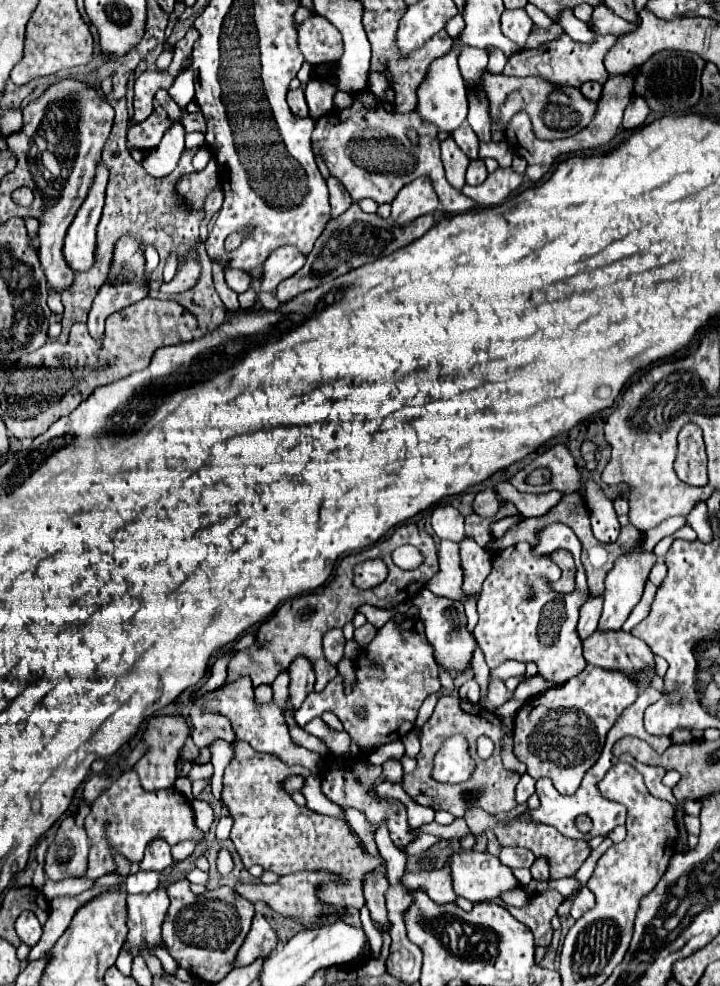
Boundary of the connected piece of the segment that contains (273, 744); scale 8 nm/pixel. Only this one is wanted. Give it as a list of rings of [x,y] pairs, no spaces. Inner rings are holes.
[[[241,677],[237,683],[231,685],[223,685],[221,689],[203,695],[201,699],[195,701],[195,705],[205,705],[205,707],[213,707],[219,709],[225,717],[231,717],[231,723],[235,723],[235,735],[237,741],[247,741],[255,751],[265,751],[265,753],[275,753],[277,757],[281,757],[283,763],[287,765],[303,765],[307,769],[311,769],[313,775],[319,775],[321,765],[323,765],[323,757],[319,753],[307,751],[303,747],[293,745],[287,723],[283,719],[283,711],[275,705],[257,705],[255,703],[255,695],[253,695],[253,685],[249,677]]]

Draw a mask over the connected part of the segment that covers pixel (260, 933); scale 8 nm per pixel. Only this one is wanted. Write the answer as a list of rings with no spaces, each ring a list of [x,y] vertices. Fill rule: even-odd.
[[[263,915],[253,917],[251,931],[247,933],[243,945],[237,951],[237,957],[233,961],[233,967],[245,967],[251,965],[255,959],[267,959],[271,951],[277,947],[279,939],[269,921]]]

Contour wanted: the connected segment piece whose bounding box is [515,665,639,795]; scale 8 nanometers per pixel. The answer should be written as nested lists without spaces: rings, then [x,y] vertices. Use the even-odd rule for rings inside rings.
[[[587,665],[583,673],[569,679],[563,687],[551,689],[545,695],[533,697],[523,703],[523,707],[515,715],[515,757],[527,765],[527,773],[533,779],[549,777],[561,795],[573,795],[579,789],[585,771],[599,759],[605,745],[605,735],[623,713],[623,709],[627,709],[637,699],[637,695],[637,683],[625,673]]]

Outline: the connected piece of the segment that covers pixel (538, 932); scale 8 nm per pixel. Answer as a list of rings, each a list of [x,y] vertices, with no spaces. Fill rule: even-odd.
[[[543,891],[531,895],[531,901],[517,909],[509,907],[509,913],[519,919],[523,925],[527,925],[535,937],[535,945],[539,947],[549,947],[551,937],[553,937],[553,927],[551,919],[557,915],[557,907],[563,903],[563,897],[559,897],[557,891]]]

